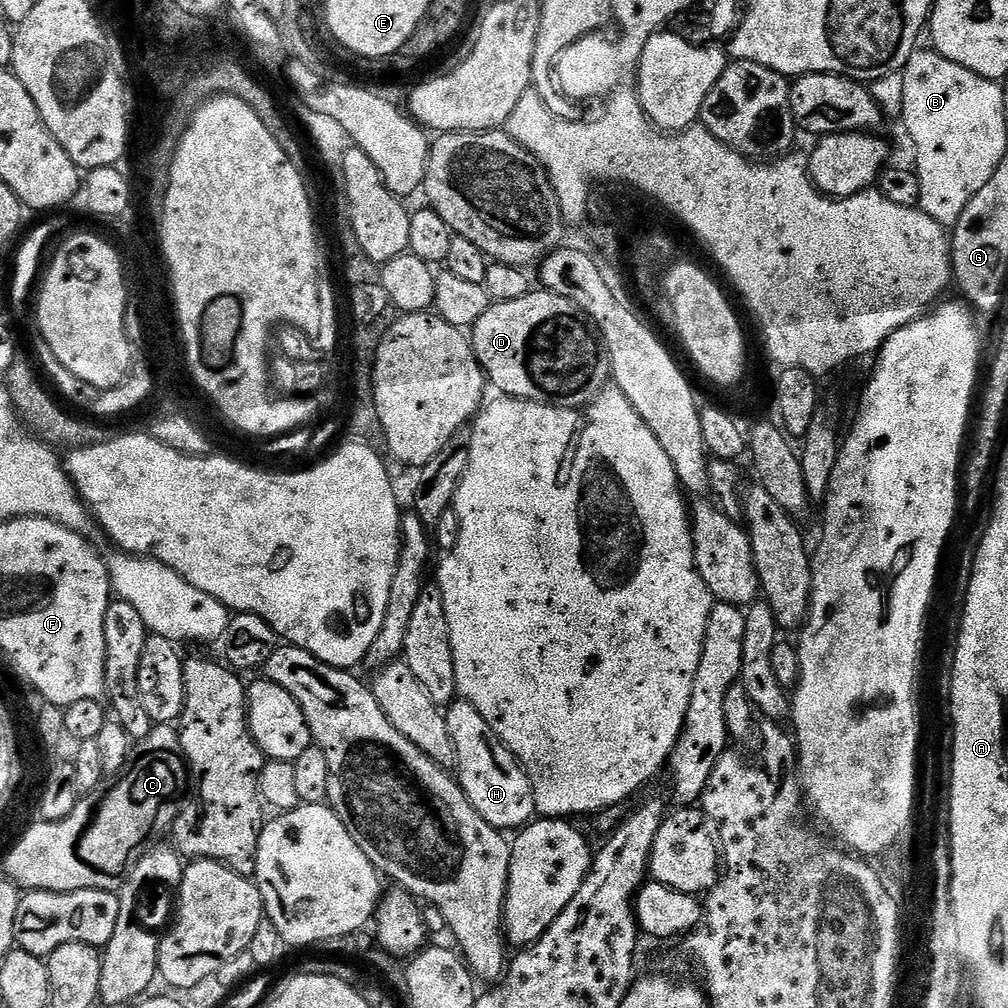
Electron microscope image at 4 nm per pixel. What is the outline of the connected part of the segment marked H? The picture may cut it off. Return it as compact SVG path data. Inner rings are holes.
M463 698L452 701L447 709L444 721L450 730L452 750L454 753L454 775L460 788L466 794L470 806L491 828L519 830L537 815L536 803L532 797L532 784L528 775L520 767L508 747L495 736L491 726Z

